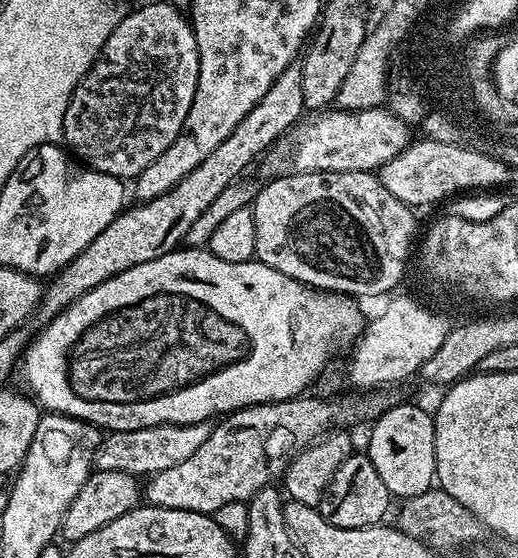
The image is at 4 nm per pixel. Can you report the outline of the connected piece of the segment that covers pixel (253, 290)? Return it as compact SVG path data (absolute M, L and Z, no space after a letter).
M178 248L155 260L147 260L147 264L135 264L135 268L127 268L127 272L119 272L103 280L103 284L91 288L83 296L76 298L63 312L55 315L51 321L44 323L40 327L41 335L38 338L36 335L25 347L19 363L19 374L21 370L26 384L29 385L28 393L39 407L54 414L63 414L67 418L90 422L92 426L105 432L138 430L163 424L186 426L196 422L209 422L218 416L242 410L245 406L282 402L304 395L308 391L305 389L320 376L321 369L328 364L329 354L335 353L338 346L344 342L353 344L361 337L367 322L366 319L361 319L361 310L353 302L356 301L344 294L304 286L299 280L283 276L283 272L267 268L267 264L256 260L228 262L219 260L219 256L215 256L207 248Z

